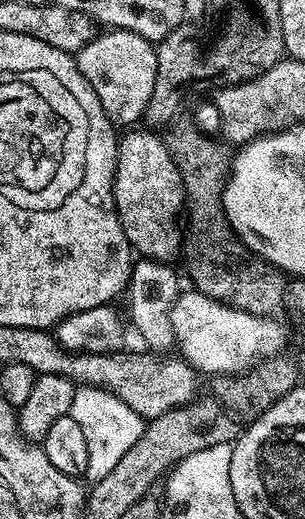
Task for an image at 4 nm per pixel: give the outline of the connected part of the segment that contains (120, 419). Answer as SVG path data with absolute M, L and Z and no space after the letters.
M91 385L76 388L69 414L77 419L81 431L85 431L85 443L89 443L89 466L86 467L86 480L94 483L103 480L115 464L125 455L127 447L141 437L145 421L127 404L121 403L112 393L95 389Z

